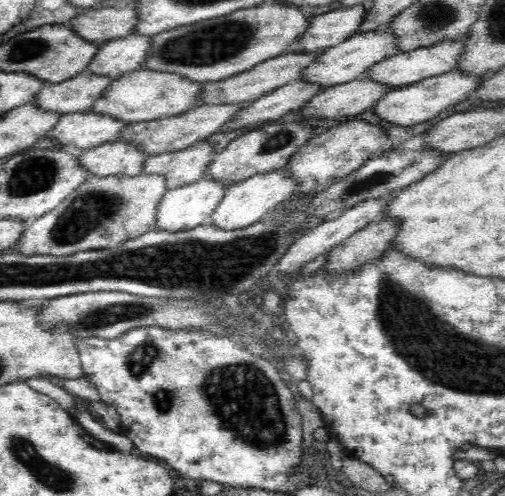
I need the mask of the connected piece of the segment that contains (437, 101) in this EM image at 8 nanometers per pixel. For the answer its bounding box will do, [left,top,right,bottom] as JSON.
[374,69,486,125]

